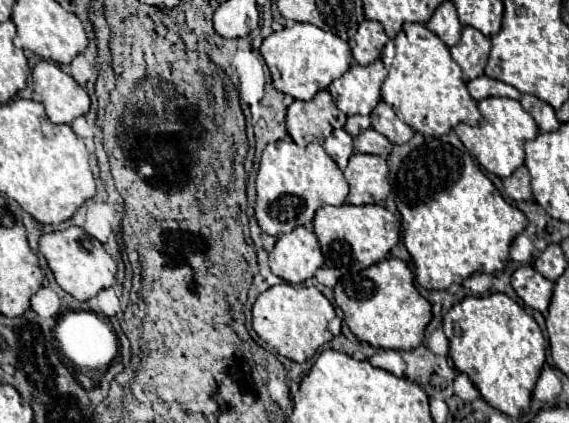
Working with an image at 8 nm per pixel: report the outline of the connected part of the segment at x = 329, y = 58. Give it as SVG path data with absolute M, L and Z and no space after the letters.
M296 23L268 35L260 47L260 53L270 69L274 87L298 101L310 101L320 89L326 89L334 79L342 77L350 67L348 59L352 61L346 41L310 23Z

